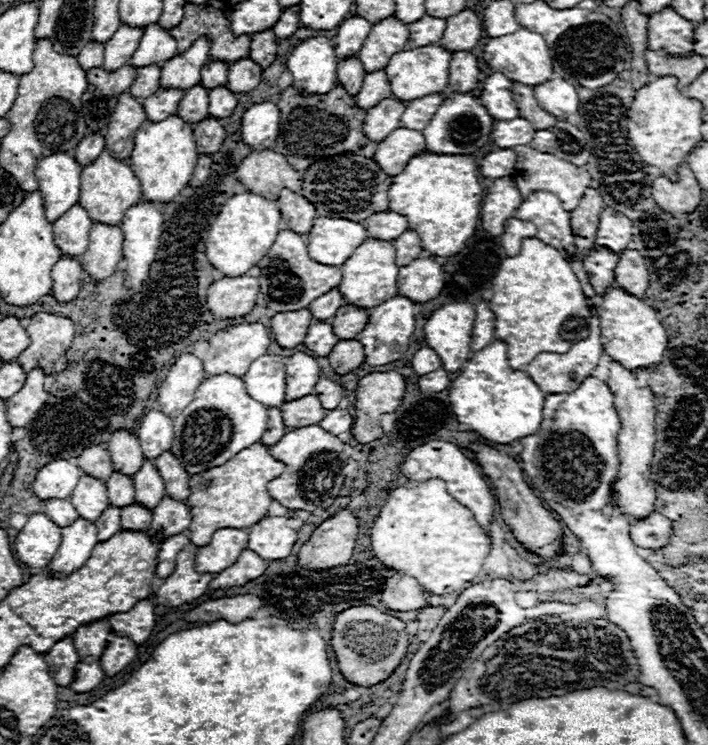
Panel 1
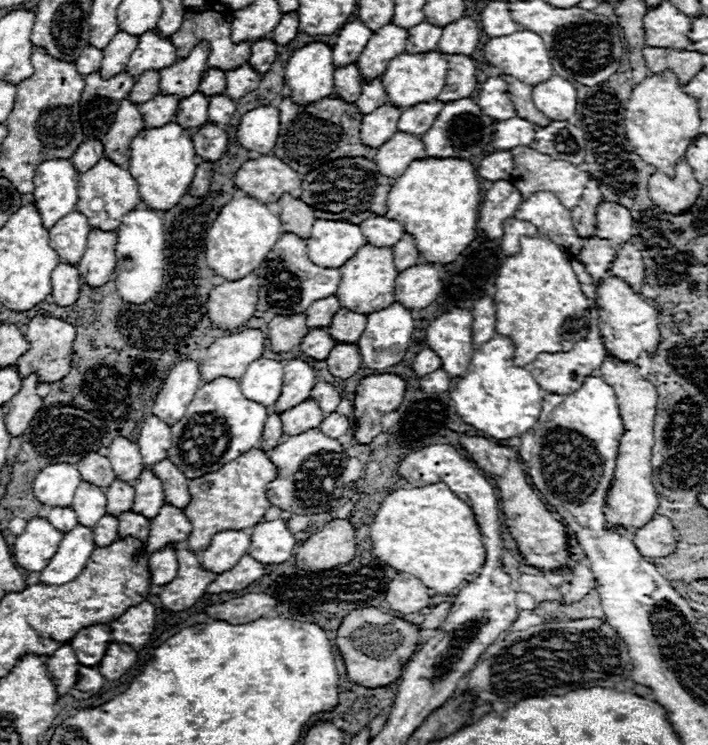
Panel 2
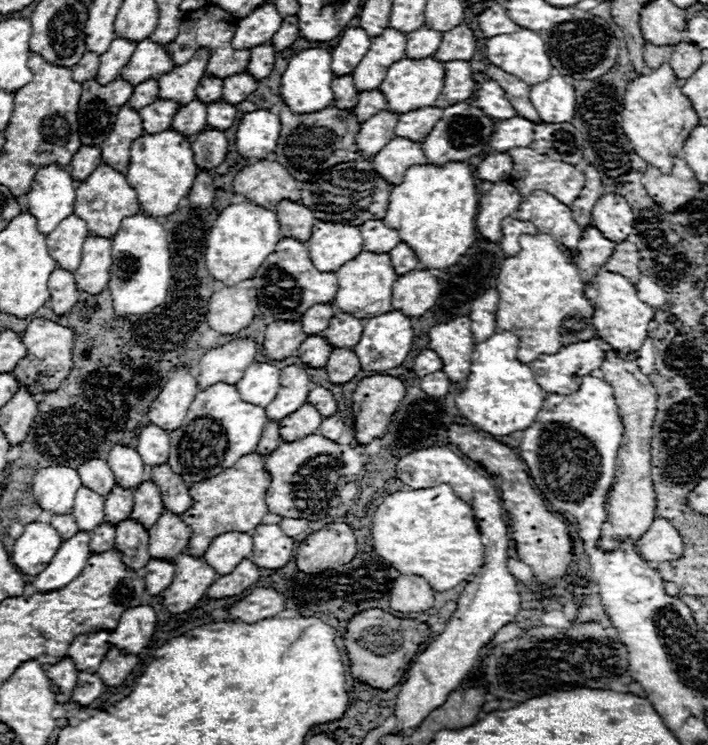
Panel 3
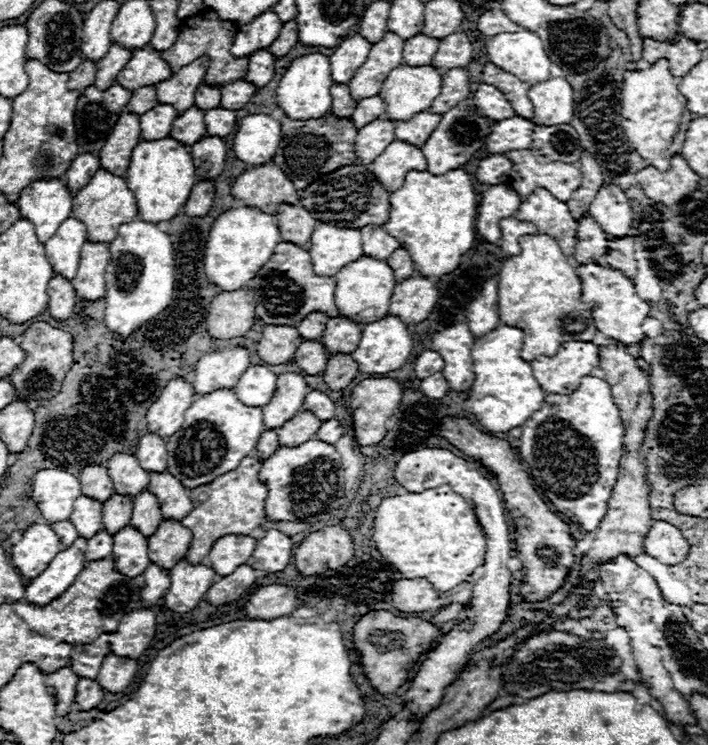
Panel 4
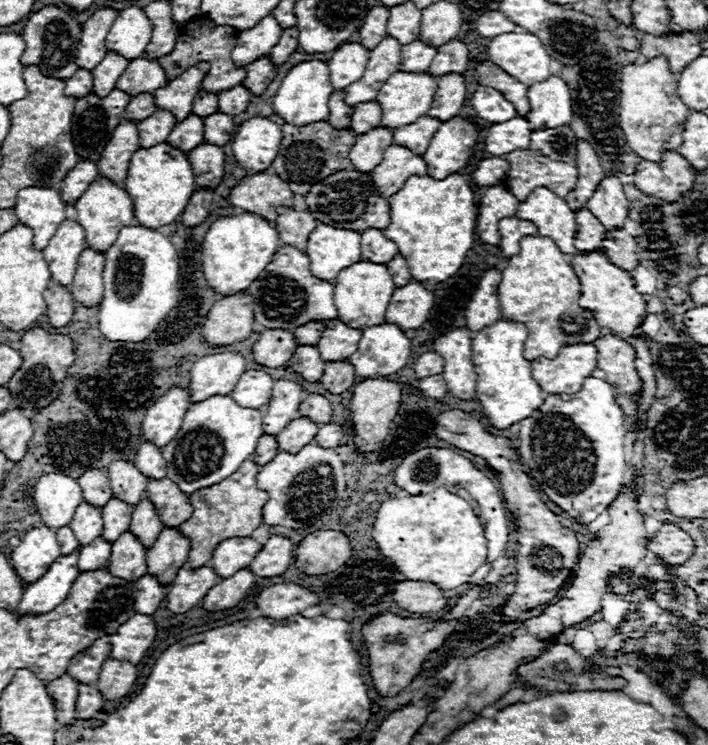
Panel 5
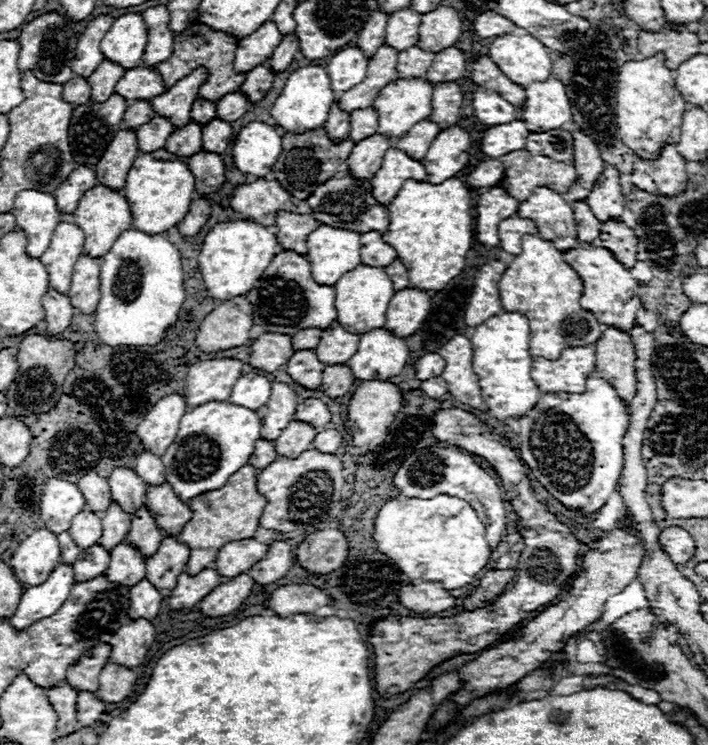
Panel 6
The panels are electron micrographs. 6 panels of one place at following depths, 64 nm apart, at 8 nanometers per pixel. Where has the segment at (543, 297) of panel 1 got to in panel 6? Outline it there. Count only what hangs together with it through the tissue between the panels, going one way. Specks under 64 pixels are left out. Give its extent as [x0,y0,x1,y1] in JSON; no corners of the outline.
[498,234,604,360]

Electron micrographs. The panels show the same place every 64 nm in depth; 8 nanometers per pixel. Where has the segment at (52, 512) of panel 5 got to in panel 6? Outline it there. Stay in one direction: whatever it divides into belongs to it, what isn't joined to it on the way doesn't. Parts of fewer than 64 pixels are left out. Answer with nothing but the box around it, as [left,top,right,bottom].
[40,480,86,532]

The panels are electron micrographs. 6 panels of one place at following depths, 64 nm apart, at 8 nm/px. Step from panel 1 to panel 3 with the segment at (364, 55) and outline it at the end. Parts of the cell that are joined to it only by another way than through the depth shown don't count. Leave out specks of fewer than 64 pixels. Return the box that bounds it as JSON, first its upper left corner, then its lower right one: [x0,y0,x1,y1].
[354,28,406,92]

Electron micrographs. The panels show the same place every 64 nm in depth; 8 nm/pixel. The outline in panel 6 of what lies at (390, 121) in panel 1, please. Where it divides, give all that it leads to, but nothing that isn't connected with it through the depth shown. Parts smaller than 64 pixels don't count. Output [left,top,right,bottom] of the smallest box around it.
[348,134,392,180]

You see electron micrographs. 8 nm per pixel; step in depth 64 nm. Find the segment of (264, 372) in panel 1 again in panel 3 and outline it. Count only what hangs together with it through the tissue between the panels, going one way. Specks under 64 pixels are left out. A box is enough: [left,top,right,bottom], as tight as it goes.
[236,362,280,408]

